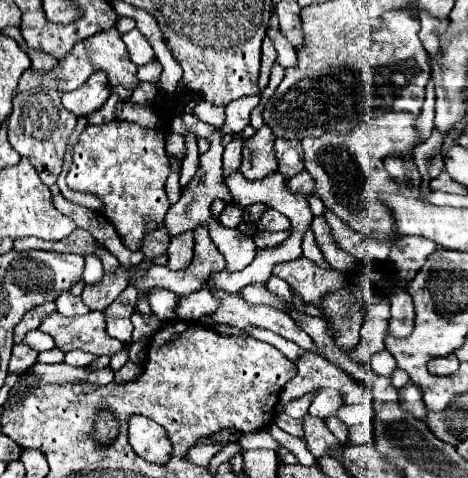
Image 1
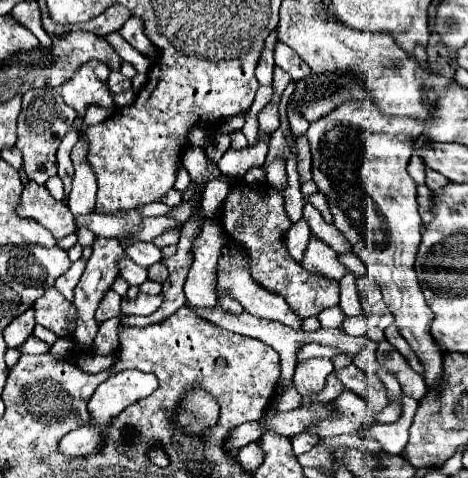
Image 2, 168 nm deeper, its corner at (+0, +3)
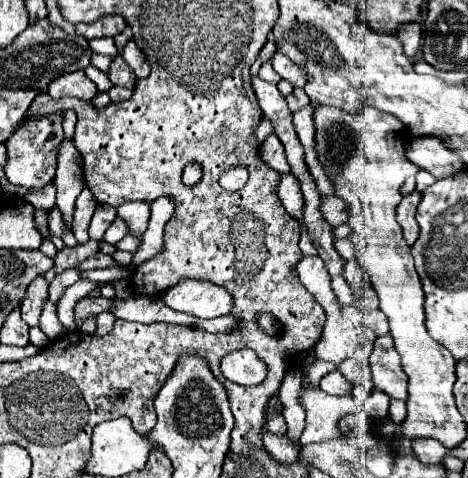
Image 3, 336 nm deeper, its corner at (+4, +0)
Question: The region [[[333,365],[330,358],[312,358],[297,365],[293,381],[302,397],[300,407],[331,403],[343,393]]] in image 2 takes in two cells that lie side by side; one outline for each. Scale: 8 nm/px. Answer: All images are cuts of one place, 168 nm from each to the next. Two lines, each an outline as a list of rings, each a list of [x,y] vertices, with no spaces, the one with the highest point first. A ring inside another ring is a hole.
[[[312,358],[298,364],[294,373],[294,384],[301,397],[313,395],[324,389],[329,374],[334,373],[332,359]]]
[[[335,373],[329,374],[324,389],[313,392],[313,395],[302,397],[300,407],[313,405],[314,403],[331,403],[336,400],[339,394],[343,393],[344,387],[336,377]]]

